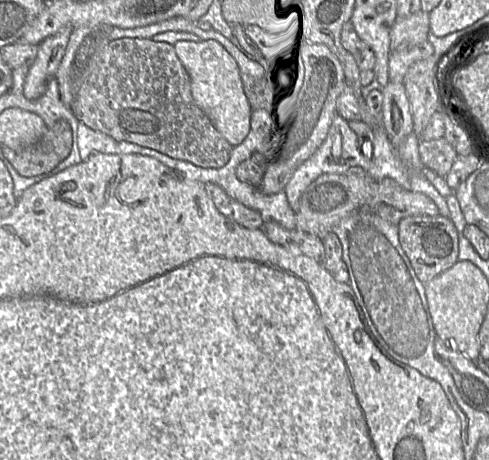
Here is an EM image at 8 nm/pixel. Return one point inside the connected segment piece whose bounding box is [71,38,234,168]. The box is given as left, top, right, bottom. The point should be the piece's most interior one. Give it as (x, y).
(138, 91)

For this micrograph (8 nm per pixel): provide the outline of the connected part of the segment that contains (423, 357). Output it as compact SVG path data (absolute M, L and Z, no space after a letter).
M361 207L332 229L342 245L343 261L349 272L352 287L362 310L366 331L378 348L392 358L418 370L442 386L456 412L461 433L467 433L467 421L460 405L465 405L454 379L434 350L436 333L432 324L422 283L399 242L398 225L392 224L368 207Z

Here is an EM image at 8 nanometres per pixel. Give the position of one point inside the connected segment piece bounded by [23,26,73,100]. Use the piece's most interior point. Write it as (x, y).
(51, 51)

